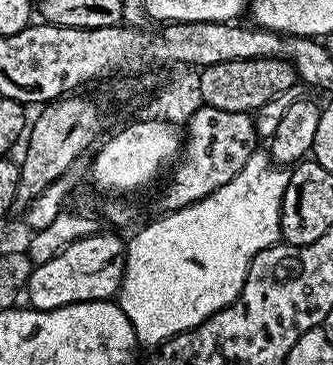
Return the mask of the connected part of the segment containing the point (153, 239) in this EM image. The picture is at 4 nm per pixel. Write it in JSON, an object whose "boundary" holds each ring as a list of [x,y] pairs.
{"boundary":[[[258,149],[227,185],[215,189],[197,203],[162,214],[162,219],[147,224],[130,241],[129,248],[123,251],[119,305],[127,321],[131,321],[131,329],[135,329],[135,337],[142,348],[156,349],[171,337],[198,327],[216,311],[236,301],[253,258],[281,239],[281,202],[288,184],[289,171]]]}

